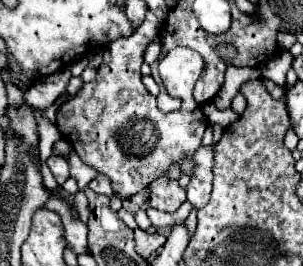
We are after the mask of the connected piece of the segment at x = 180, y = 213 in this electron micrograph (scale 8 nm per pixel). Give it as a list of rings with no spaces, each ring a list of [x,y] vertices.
[[[186,201],[176,213],[162,213],[162,211],[150,207],[148,217],[150,217],[152,225],[156,225],[156,227],[174,227],[174,225],[184,223],[184,219],[190,215],[190,211],[192,211],[192,205]]]

